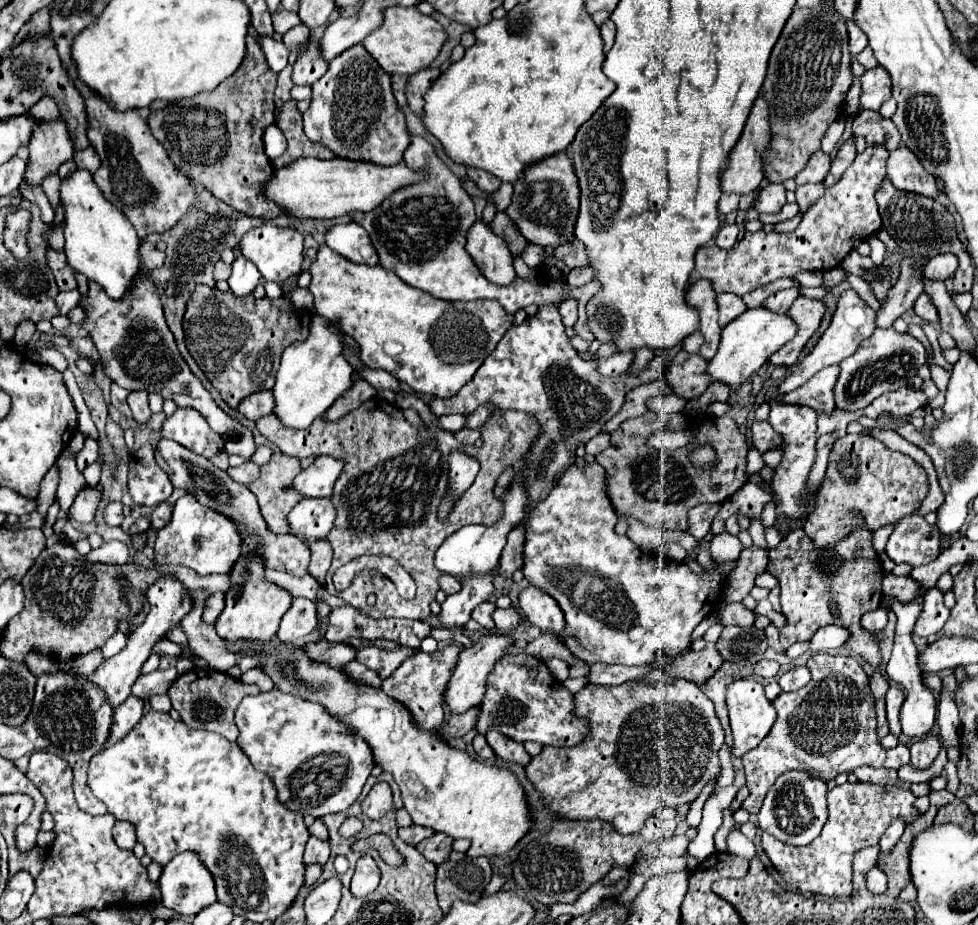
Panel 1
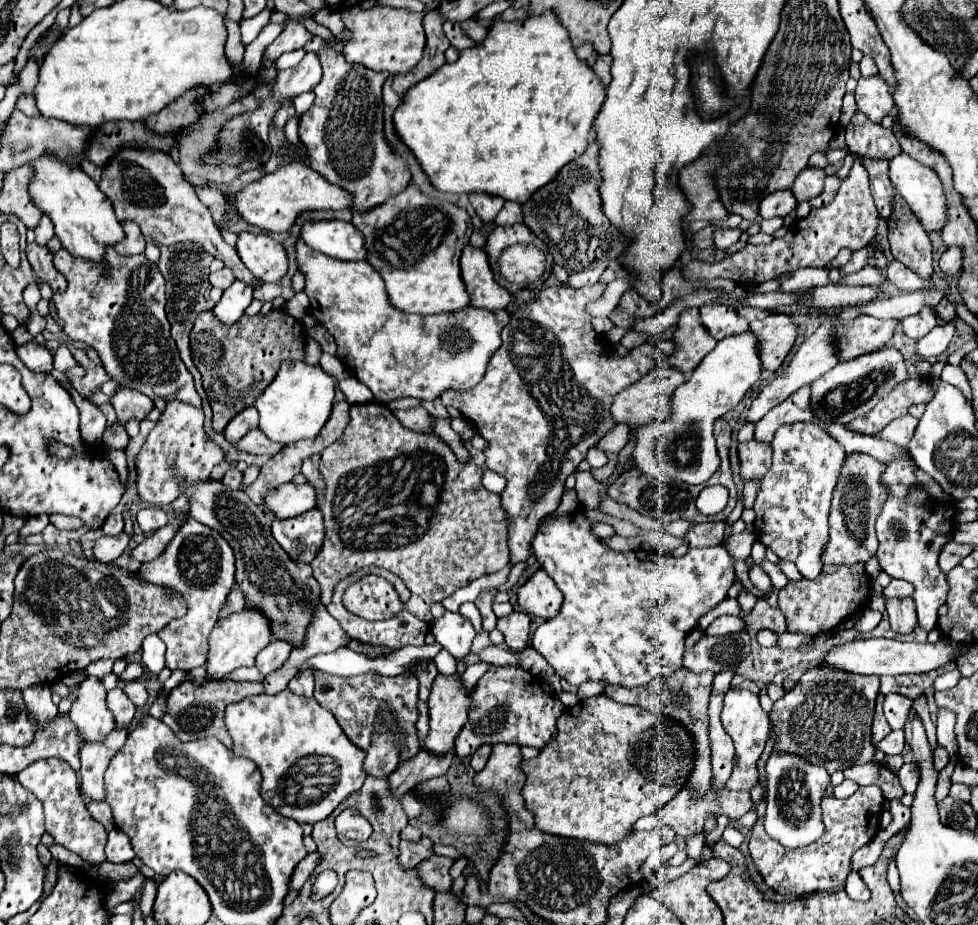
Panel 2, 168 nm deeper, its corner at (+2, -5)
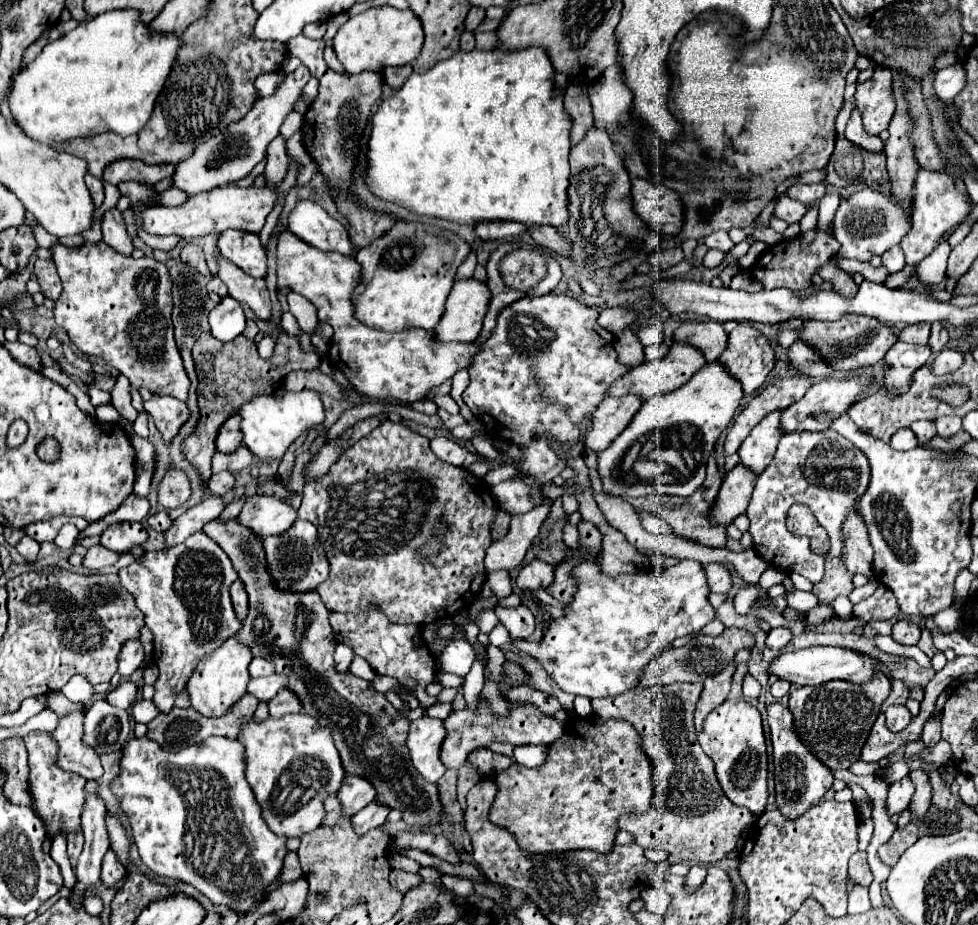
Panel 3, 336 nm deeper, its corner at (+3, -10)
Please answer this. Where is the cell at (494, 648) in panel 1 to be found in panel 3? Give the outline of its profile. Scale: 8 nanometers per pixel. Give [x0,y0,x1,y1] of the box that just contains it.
[406,716,446,782]

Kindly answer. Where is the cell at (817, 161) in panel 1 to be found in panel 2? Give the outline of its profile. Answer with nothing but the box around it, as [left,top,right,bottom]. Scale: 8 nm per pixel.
[793,167,825,201]

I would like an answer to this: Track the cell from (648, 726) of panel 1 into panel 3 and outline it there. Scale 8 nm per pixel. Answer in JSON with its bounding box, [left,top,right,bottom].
[490,718,652,854]

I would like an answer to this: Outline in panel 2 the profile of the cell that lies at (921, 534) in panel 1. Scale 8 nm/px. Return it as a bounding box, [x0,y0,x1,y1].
[875,461,955,631]

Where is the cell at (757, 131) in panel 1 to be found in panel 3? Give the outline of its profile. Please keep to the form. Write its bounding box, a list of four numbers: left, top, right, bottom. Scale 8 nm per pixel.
[632,178,682,236]

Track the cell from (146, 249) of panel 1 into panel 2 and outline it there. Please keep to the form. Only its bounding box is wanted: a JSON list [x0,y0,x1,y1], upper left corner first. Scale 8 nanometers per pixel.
[115,221,145,257]

